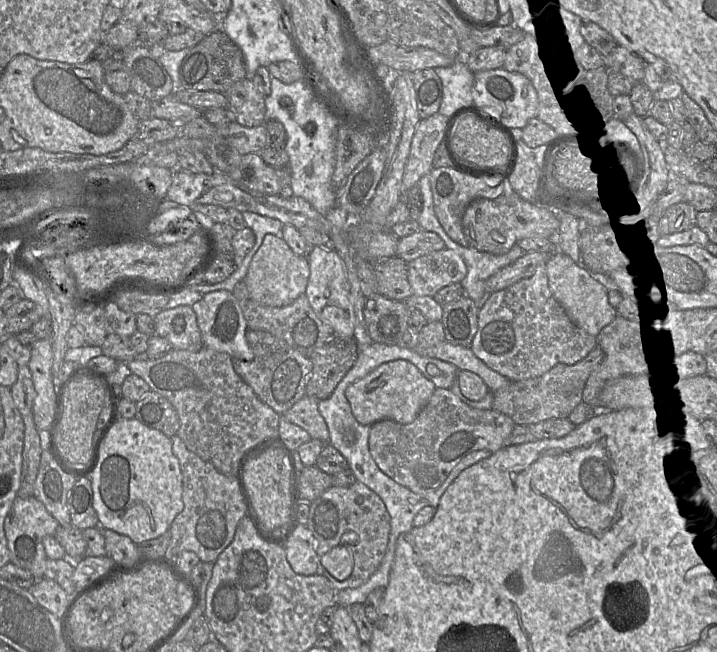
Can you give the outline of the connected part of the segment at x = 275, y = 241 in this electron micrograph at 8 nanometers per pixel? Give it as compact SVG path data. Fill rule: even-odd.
M266 234L251 260L243 281L251 299L255 302L269 307L283 307L305 293L309 274L310 268L306 256L296 255L282 237Z

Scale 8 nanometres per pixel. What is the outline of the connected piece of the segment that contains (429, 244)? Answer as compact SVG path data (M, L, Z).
M418 231L410 236L400 238L396 257L406 263L418 257L446 248L444 241L434 232Z

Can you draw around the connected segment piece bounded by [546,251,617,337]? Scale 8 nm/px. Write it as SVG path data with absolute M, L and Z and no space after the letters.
M556 251L546 262L546 268L553 297L579 328L597 337L601 330L616 318L617 311L608 301L609 291L593 278L586 267L576 264L563 252Z

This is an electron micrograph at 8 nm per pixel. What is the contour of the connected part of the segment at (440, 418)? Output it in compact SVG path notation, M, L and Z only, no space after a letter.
M437 388L416 419L409 424L400 424L390 419L370 426L369 451L379 469L398 484L416 494L435 491L445 481L453 468L468 454L479 450L495 453L506 446L515 423L495 410L472 408L458 398L450 389Z

